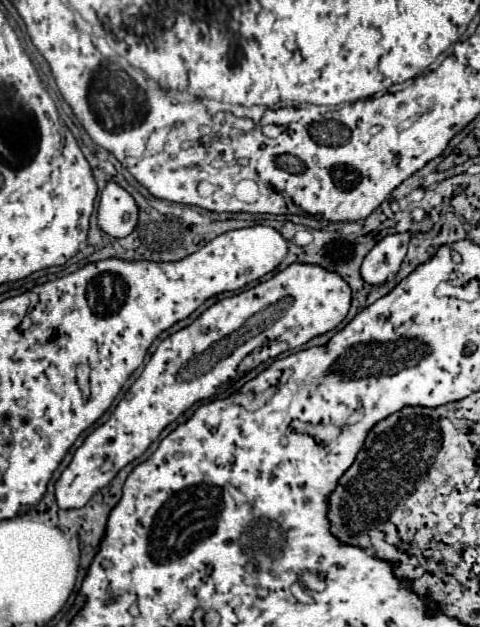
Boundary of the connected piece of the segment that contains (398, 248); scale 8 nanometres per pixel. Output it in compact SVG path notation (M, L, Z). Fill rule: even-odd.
M410 233L388 235L364 257L360 275L370 285L382 285L386 277L394 277L406 257Z

